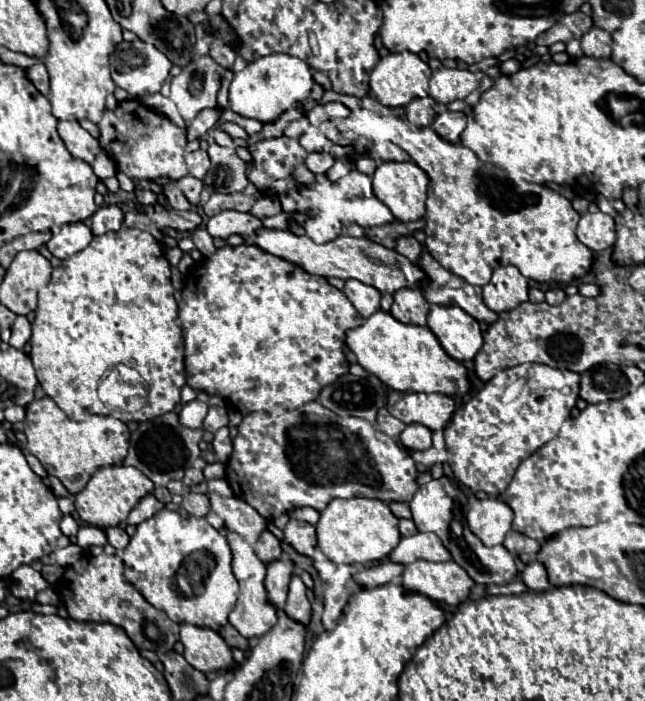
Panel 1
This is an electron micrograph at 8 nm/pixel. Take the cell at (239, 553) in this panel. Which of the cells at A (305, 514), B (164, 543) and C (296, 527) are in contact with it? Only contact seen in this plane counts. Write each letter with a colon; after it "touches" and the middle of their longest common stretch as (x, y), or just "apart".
A: apart
B: touches (234, 578)
C: apart

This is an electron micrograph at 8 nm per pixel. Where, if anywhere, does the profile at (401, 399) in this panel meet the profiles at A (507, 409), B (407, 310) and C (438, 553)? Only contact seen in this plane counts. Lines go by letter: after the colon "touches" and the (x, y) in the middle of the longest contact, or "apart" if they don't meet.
A: touches (450, 418)
B: apart
C: apart

